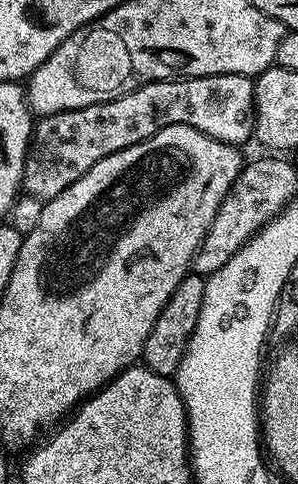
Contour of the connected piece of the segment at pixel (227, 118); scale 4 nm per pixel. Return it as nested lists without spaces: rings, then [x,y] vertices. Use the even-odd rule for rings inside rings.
[[[241,74],[193,76],[142,84],[116,100],[49,114],[34,121],[23,167],[22,191],[43,201],[57,198],[101,158],[153,138],[165,126],[188,124],[209,138],[243,146],[255,131],[255,81]]]

